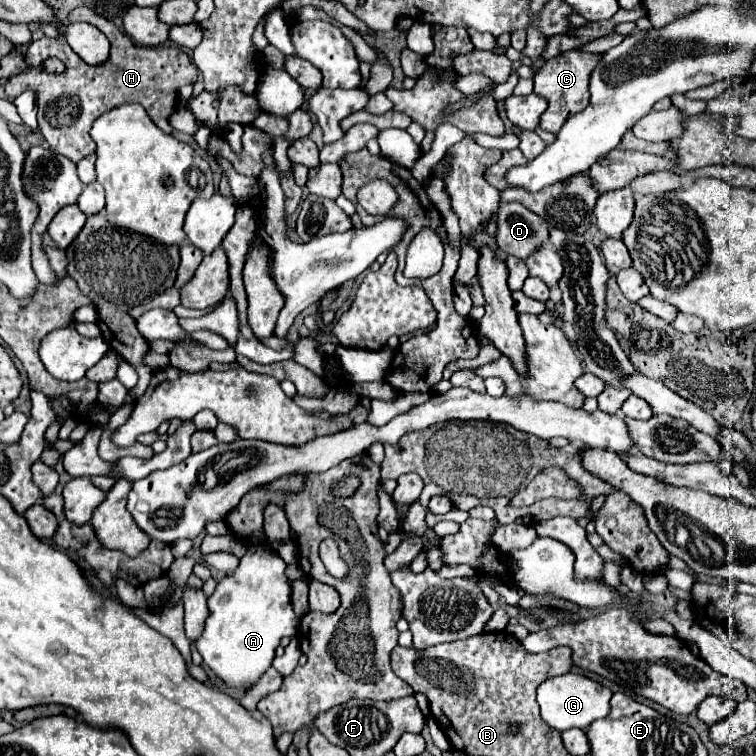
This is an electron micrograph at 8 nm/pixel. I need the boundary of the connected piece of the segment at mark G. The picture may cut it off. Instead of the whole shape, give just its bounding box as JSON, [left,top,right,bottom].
[537,673,613,731]

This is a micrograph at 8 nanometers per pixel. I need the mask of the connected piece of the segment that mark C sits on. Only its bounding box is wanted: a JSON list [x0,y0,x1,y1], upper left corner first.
[533,51,601,133]

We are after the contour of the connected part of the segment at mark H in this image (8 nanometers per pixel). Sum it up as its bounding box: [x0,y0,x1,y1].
[5,7,199,163]

